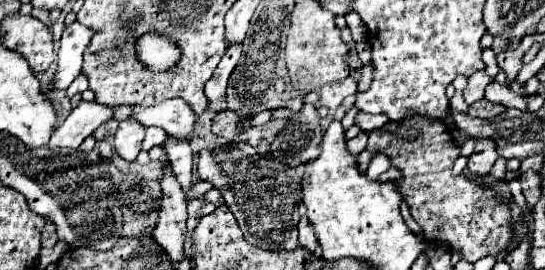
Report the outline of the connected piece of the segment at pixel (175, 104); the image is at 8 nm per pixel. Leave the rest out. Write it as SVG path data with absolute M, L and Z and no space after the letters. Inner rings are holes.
M170 98L154 106L136 106L130 118L138 120L146 128L160 126L174 138L190 138L202 130L192 108L180 98Z

